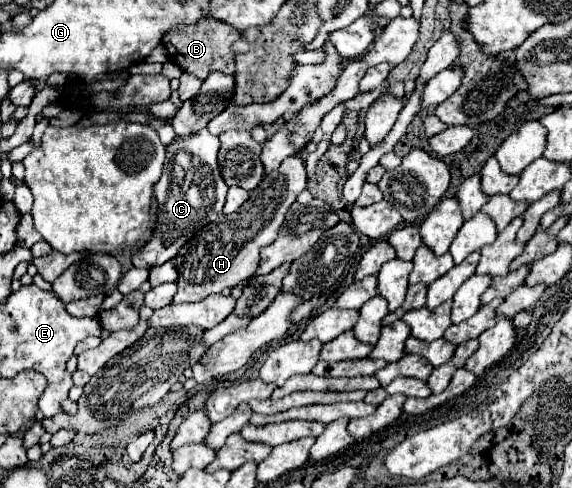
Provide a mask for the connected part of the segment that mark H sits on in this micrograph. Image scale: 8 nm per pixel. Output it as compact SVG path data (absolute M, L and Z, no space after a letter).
M305 147L295 151L295 155L289 155L277 171L265 175L263 183L251 191L251 197L245 201L245 205L239 207L237 213L221 215L217 221L211 221L179 249L173 259L175 269L179 271L173 303L195 303L211 293L221 293L223 289L249 279L257 271L259 249L277 239L277 231L285 219L287 209L307 187L305 163L301 155L303 151Z

